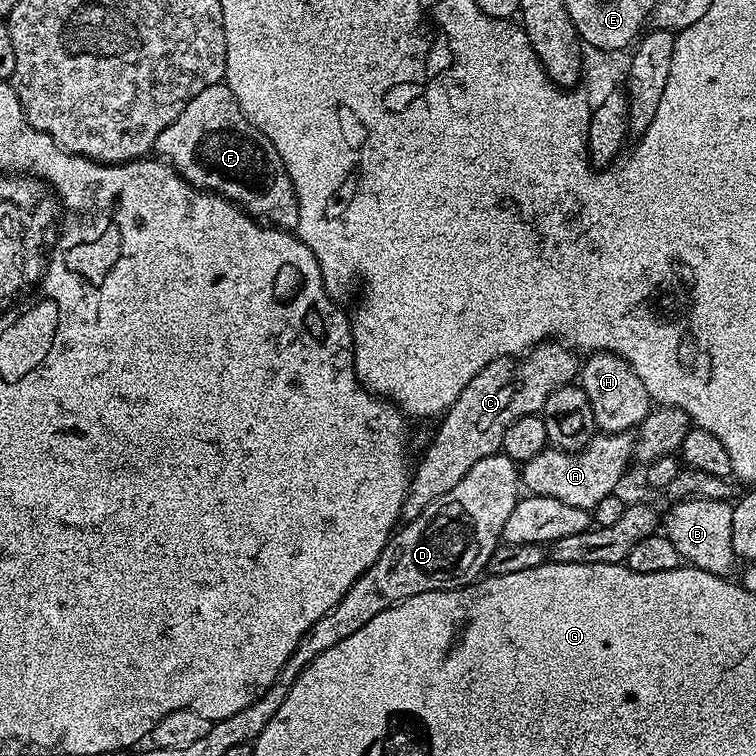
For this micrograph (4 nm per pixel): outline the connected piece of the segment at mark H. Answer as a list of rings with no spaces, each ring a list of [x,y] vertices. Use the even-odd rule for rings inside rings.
[[[594,352],[583,361],[578,372],[578,387],[590,398],[590,410],[594,410],[594,422],[601,433],[632,432],[649,414],[650,397],[642,378],[634,374],[627,360],[613,352]]]

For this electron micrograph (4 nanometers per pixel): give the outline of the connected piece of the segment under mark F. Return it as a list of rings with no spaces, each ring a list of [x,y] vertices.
[[[227,83],[206,86],[206,90],[190,98],[186,110],[158,134],[154,152],[185,182],[224,196],[249,216],[263,218],[285,230],[298,226],[298,198],[290,174],[270,138],[242,114],[238,98],[234,98]]]

